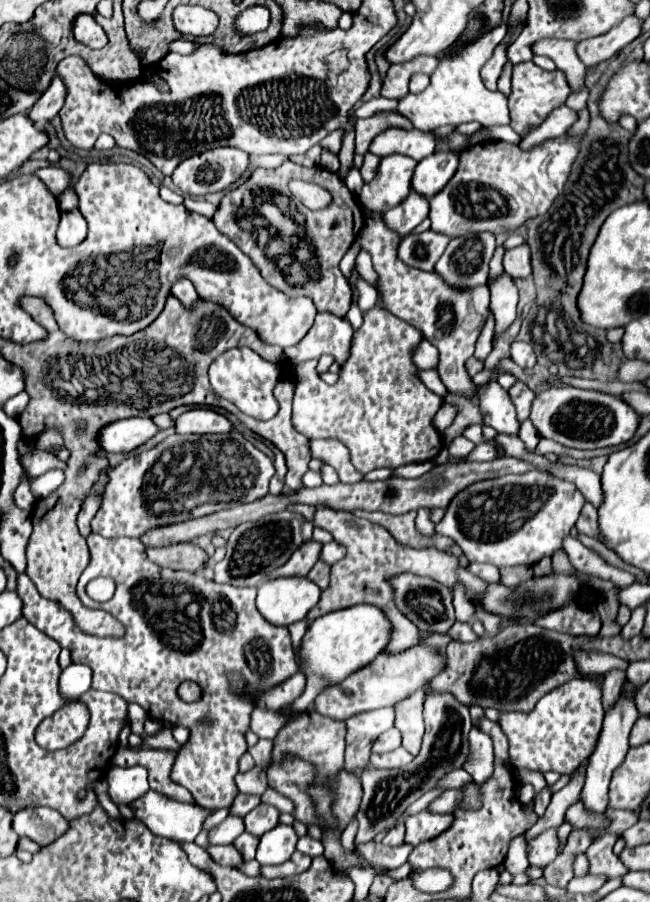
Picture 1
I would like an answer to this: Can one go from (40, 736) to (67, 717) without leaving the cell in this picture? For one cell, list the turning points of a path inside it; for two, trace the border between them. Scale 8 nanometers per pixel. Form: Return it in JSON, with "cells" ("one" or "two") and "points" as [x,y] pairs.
{"cells":"one","points":[[55,730]]}

